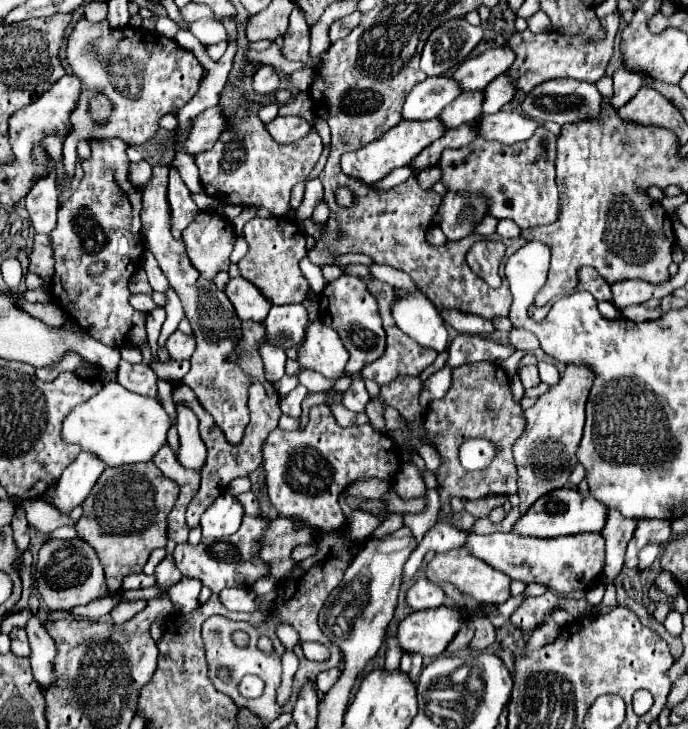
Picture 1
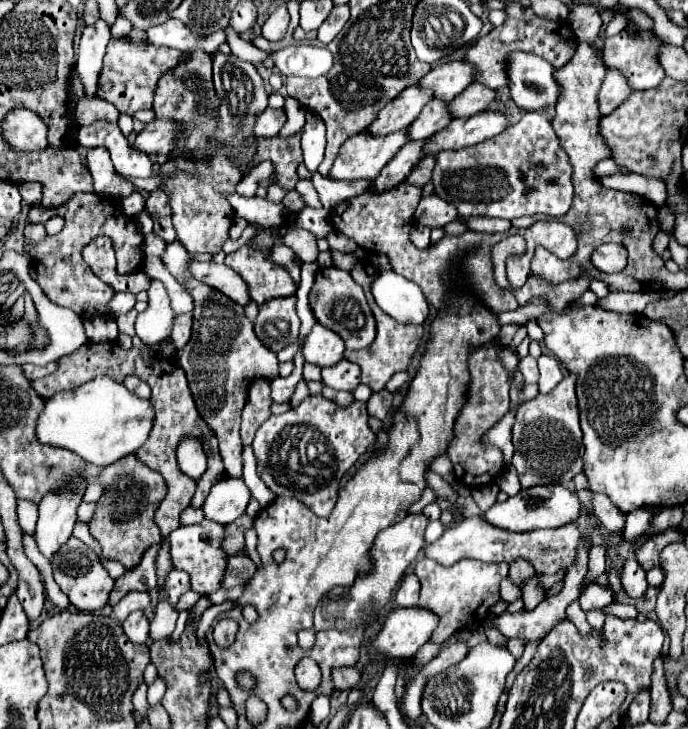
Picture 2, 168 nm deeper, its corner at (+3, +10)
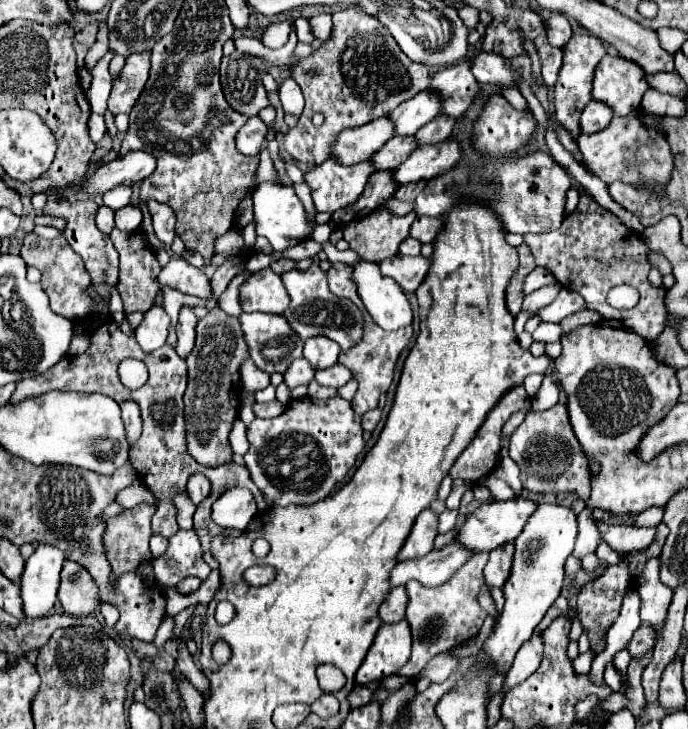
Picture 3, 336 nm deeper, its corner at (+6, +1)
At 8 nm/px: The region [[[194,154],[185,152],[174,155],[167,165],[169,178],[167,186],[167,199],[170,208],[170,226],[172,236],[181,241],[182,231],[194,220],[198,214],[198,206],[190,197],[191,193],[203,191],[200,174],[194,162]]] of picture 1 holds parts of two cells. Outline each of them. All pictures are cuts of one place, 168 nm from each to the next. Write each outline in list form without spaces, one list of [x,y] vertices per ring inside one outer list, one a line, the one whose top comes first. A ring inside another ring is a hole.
[[[185,152],[177,153],[167,167],[169,170],[177,170],[190,193],[199,193],[203,191],[204,186],[200,182],[200,171],[194,162],[194,156],[194,154],[186,154]]]
[[[176,169],[169,173],[167,199],[170,208],[170,226],[172,236],[181,241],[182,231],[194,220],[198,214],[198,206],[190,197],[191,193]]]

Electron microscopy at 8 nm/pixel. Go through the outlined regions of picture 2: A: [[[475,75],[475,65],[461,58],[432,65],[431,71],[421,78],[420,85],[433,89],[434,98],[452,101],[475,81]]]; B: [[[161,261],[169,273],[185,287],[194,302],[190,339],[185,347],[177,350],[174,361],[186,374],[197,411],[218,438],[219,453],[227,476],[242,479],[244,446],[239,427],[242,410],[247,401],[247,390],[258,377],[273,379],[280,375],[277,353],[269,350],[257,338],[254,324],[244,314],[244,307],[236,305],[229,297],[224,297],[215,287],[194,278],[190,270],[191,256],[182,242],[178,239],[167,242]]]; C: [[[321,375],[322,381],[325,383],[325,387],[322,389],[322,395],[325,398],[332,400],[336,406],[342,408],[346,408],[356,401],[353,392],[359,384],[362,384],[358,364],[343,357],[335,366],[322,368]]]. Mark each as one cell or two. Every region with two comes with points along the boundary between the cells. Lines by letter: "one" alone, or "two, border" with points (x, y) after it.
A: one
B: one
C: two, border (325, 385), (339, 390), (352, 393)

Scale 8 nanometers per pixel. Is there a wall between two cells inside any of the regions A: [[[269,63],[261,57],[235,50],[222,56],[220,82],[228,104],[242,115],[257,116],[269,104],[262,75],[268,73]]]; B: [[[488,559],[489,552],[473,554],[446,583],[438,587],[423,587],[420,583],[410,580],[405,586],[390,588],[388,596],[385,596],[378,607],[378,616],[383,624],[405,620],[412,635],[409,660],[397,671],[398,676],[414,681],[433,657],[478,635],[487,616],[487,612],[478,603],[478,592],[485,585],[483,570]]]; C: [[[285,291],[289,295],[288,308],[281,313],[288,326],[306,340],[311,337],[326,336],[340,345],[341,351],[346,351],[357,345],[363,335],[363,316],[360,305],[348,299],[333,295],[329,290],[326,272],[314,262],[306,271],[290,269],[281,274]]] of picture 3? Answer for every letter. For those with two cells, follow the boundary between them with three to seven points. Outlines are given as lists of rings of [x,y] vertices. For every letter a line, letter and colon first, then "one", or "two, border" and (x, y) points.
A: one
B: two, border (405, 586), (404, 593), (407, 597), (404, 608), (405, 619)
C: one

